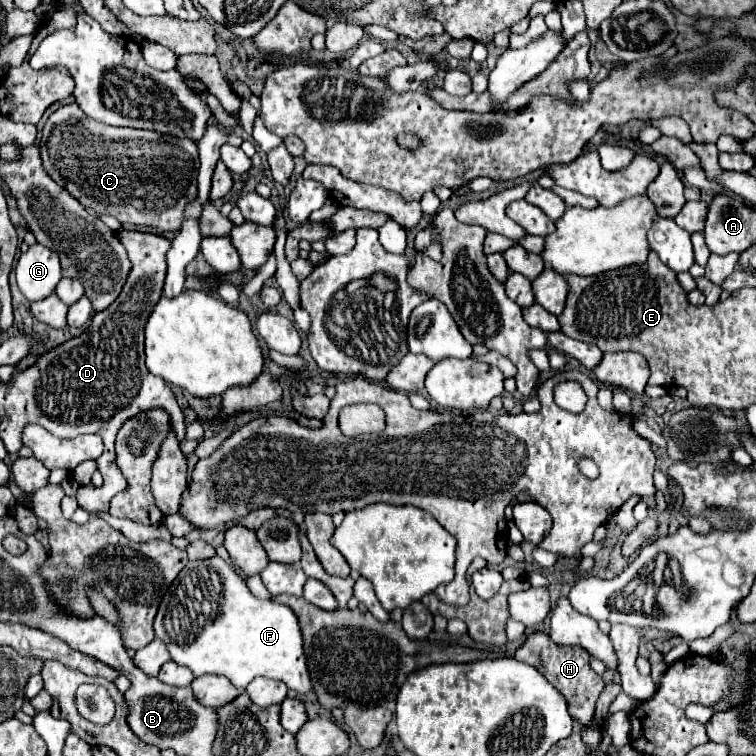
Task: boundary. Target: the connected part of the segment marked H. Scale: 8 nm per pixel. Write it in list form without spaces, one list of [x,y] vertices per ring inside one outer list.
[[[536,632],[536,634],[530,634],[526,644],[514,652],[514,658],[522,660],[530,666],[544,666],[542,672],[544,672],[546,680],[564,694],[570,716],[580,724],[592,722],[596,700],[598,700],[600,692],[604,690],[604,680],[590,668],[590,654],[586,654],[586,650],[582,650],[578,646],[558,646],[546,634]]]

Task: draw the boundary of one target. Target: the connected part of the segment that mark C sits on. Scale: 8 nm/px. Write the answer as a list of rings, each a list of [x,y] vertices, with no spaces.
[[[76,104],[60,106],[44,124],[40,138],[40,156],[46,172],[88,210],[102,216],[114,216],[122,224],[152,226],[160,232],[178,232],[184,222],[184,208],[196,198],[198,192],[198,148],[190,138],[162,136],[158,132],[134,128],[110,128],[100,124],[76,108]]]

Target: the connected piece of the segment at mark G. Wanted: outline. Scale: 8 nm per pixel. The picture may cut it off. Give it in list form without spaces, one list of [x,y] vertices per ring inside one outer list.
[[[30,246],[18,260],[16,280],[20,292],[30,300],[44,300],[54,294],[62,278],[58,254],[46,246]]]

